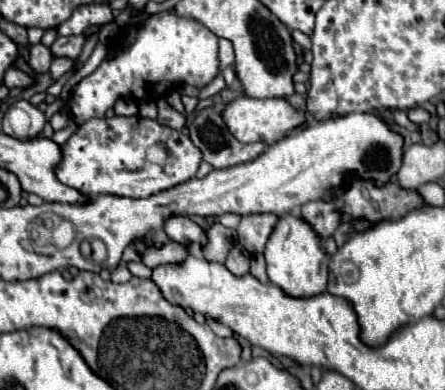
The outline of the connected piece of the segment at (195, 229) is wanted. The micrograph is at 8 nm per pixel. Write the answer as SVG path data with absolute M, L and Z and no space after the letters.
M172 217L164 223L164 231L166 235L180 243L180 245L198 245L200 249L206 247L208 243L208 237L204 233L204 229L200 229L194 221L190 221L188 217Z

